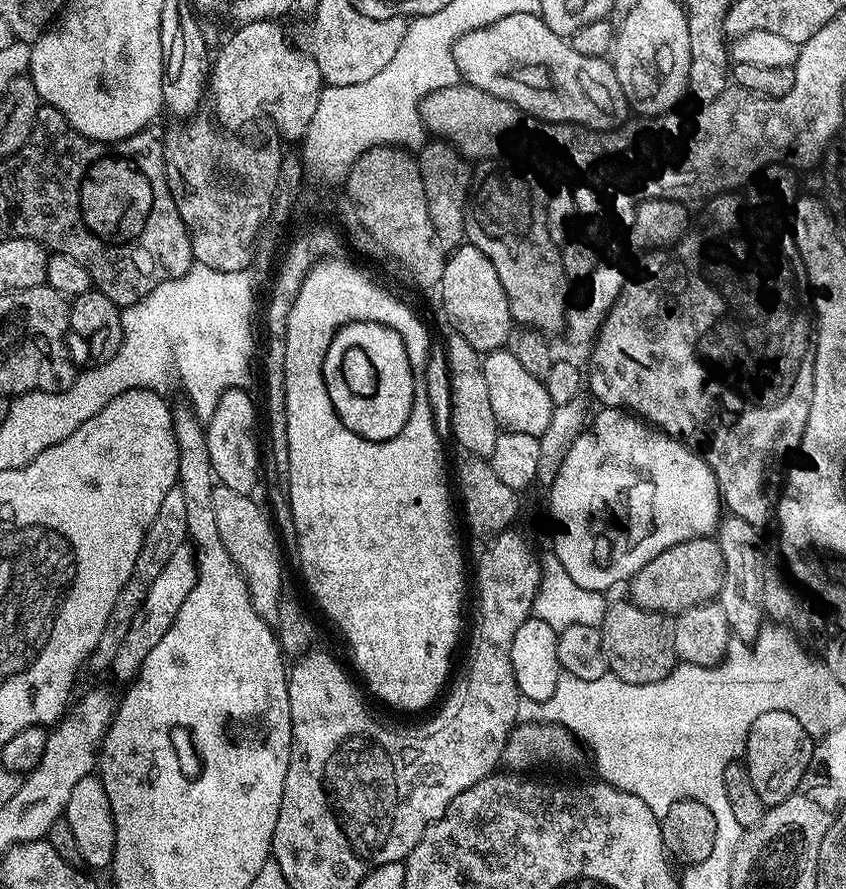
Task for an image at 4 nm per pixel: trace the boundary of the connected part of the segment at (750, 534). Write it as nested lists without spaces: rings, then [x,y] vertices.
[[[728,514],[721,519],[714,539],[720,544],[724,559],[724,581],[718,597],[722,610],[726,610],[726,622],[730,622],[733,637],[751,642],[763,630],[764,615],[764,578],[766,568],[760,565],[760,532],[757,525],[742,518]]]

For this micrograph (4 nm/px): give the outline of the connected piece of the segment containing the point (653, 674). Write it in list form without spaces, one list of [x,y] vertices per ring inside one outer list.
[[[623,599],[617,604],[616,601],[609,603],[598,626],[602,634],[602,650],[606,654],[609,673],[622,678],[622,682],[662,682],[666,674],[676,669],[678,663],[674,650],[676,621],[671,615],[642,610],[637,604],[632,603],[631,599]]]

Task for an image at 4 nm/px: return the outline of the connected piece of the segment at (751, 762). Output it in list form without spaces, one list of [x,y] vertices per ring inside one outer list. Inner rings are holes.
[[[771,711],[759,716],[754,726],[750,726],[742,760],[747,764],[750,782],[754,782],[754,790],[758,790],[758,798],[762,798],[765,806],[781,804],[798,791],[802,778],[808,773],[813,747],[814,737],[789,712]]]

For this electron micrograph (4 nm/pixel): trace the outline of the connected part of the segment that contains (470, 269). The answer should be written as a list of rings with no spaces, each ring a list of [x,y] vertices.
[[[467,242],[451,249],[444,262],[438,291],[448,320],[456,327],[453,328],[455,335],[466,338],[474,350],[487,354],[503,349],[509,343],[508,335],[514,329],[510,301],[498,278],[498,270],[494,270],[494,262],[490,262],[482,250]]]

